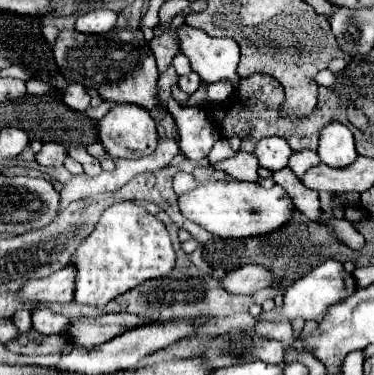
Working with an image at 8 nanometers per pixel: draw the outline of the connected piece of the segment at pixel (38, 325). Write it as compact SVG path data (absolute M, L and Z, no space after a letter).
M37 307L33 311L33 329L47 335L65 333L69 329L69 319L61 313L51 311L49 307Z

